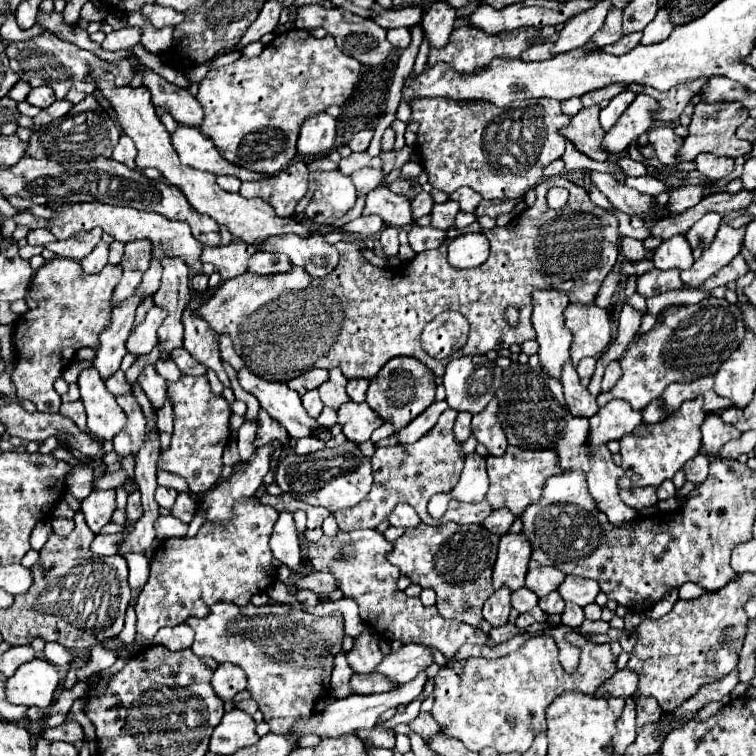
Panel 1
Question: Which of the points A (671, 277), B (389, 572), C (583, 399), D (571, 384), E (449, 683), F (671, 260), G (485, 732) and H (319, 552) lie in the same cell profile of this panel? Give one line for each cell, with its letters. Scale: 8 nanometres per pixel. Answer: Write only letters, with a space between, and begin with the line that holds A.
A
B H
C D
E G
F

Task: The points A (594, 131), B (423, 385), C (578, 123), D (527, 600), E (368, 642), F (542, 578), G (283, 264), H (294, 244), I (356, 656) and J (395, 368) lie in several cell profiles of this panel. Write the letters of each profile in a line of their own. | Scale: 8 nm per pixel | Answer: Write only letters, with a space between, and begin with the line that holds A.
A C
B J
D
E I
F
G
H

